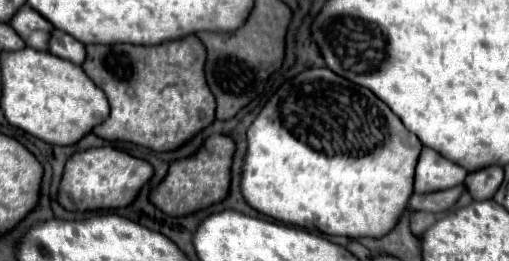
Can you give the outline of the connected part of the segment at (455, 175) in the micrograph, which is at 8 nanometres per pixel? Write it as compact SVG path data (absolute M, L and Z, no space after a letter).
M424 148L416 166L416 194L448 190L464 182L466 170L438 152Z

